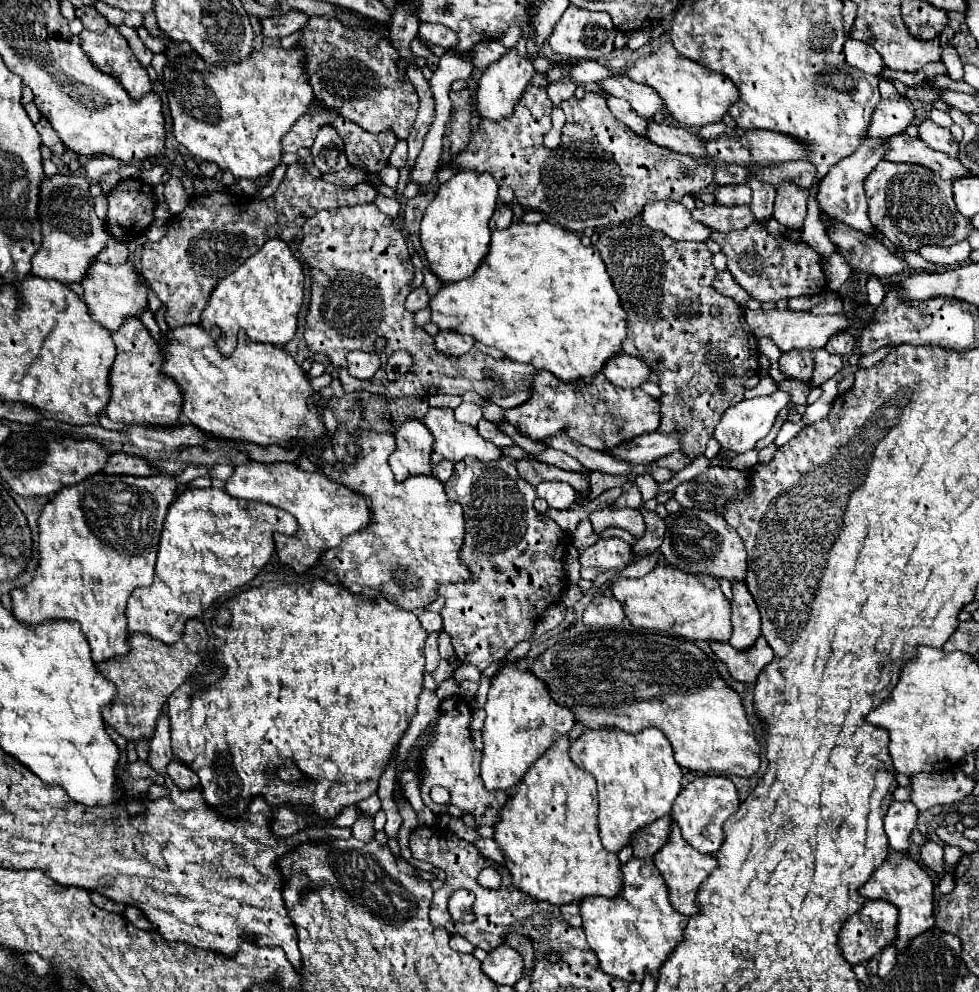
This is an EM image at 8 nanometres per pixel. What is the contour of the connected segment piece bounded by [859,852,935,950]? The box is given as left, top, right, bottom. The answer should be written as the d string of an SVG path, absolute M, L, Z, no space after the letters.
M889 852L883 866L877 868L871 878L859 888L859 894L867 900L887 900L893 902L899 910L899 934L897 934L897 950L909 946L909 940L923 934L933 926L933 880L929 874L907 854Z

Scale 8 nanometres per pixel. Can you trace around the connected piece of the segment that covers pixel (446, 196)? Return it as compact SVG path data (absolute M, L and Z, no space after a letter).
M461 170L439 186L435 198L427 206L419 232L421 246L429 268L443 282L457 282L471 276L487 254L491 240L489 220L497 206L497 190L499 186L489 172L479 174L475 170Z

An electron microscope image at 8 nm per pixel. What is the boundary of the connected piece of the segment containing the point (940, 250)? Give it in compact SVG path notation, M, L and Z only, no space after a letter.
M957 244L943 248L943 246L921 246L919 254L933 264L957 264Z

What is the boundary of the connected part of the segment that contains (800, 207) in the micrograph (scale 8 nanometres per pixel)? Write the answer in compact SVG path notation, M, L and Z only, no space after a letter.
M781 182L775 196L775 218L787 228L801 228L807 214L809 188L793 186L793 182Z

